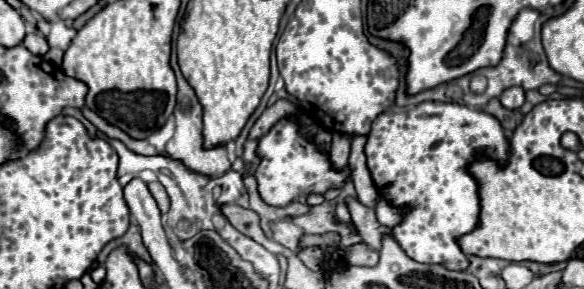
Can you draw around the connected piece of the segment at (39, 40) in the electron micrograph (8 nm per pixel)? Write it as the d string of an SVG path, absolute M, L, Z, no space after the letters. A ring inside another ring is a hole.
M28 28L28 34L26 34L26 38L24 38L24 42L22 42L32 54L36 54L36 56L44 56L46 52L48 52L48 42L46 42L46 38L38 32L38 30L34 30L34 28Z

